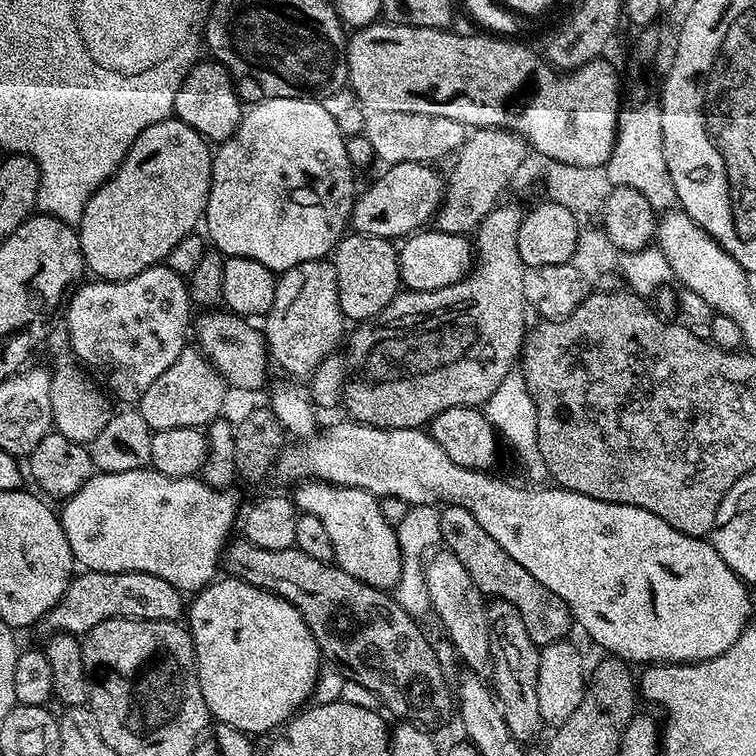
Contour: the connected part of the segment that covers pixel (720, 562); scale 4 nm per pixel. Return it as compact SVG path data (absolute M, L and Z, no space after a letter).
M344 418L341 424L332 424L325 432L320 430L311 436L289 443L276 458L274 472L284 480L304 482L311 478L313 481L325 484L340 484L344 488L361 488L377 498L393 496L399 500L405 500L410 506L414 504L435 506L457 504L470 510L470 514L474 514L475 520L478 521L478 526L482 526L482 530L486 530L486 534L490 534L490 538L494 538L494 542L498 542L498 546L502 546L502 550L506 550L506 554L510 554L510 558L514 558L514 562L518 562L518 566L522 566L522 570L534 574L534 578L538 578L538 582L542 582L542 586L546 586L546 590L558 594L558 598L562 598L562 602L566 602L566 606L572 611L573 621L598 647L604 648L600 650L618 656L621 660L631 662L633 665L695 664L698 660L718 658L723 652L730 650L730 646L734 646L734 642L738 642L738 638L750 624L748 615L752 612L752 596L748 593L749 585L741 580L738 574L734 574L734 570L730 570L730 566L726 566L722 554L718 554L718 550L714 550L714 546L707 539L682 534L678 530L674 530L674 526L662 522L662 518L658 518L658 514L650 514L650 510L642 510L638 506L602 502L598 498L590 498L586 494L571 492L559 486L519 488L518 485L511 484L508 480L488 476L492 474L487 471L458 466L452 461L450 454L446 454L446 450L442 450L442 446L438 446L438 442L434 442L431 434L418 428L379 428L361 424L359 420Z

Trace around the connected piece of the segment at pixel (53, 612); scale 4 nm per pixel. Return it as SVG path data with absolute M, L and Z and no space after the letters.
M87 570L73 575L72 581L68 583L68 588L62 594L62 598L58 601L51 610L46 613L42 621L42 628L45 628L45 633L48 634L83 634L88 632L94 626L98 626L104 620L117 620L120 616L127 616L129 620L174 620L179 621L186 612L186 600L180 589L170 586L170 582L166 582L162 578L158 578L154 574L146 574L145 572L89 572Z

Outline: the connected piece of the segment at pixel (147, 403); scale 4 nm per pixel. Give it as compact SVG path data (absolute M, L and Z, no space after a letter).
M185 346L174 366L169 366L160 377L150 382L150 386L146 386L138 401L138 411L152 432L175 428L203 429L223 413L220 411L224 408L224 388L224 377L199 347Z

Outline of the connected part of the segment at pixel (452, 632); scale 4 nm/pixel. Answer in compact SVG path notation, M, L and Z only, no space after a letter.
M436 550L431 553L430 559L424 565L424 578L426 588L429 590L431 611L440 619L440 624L448 635L446 636L447 643L456 648L458 660L464 663L463 667L467 671L485 678L491 677L492 655L488 649L486 600L476 583L470 578L470 574L466 574L466 566L458 562L453 552Z

